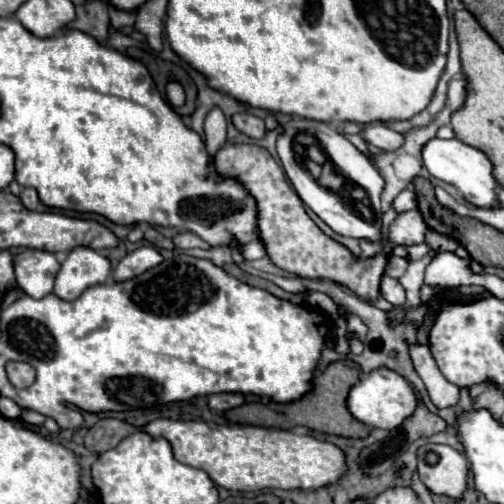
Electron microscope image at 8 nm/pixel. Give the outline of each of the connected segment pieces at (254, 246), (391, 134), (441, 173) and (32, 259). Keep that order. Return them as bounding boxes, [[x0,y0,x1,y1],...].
[[242,240,267,260],[362,125,404,151],[424,139,500,209],[14,249,60,299]]

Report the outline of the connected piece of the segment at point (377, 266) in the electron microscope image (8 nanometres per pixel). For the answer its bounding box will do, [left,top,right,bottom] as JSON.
[214,143,428,299]

